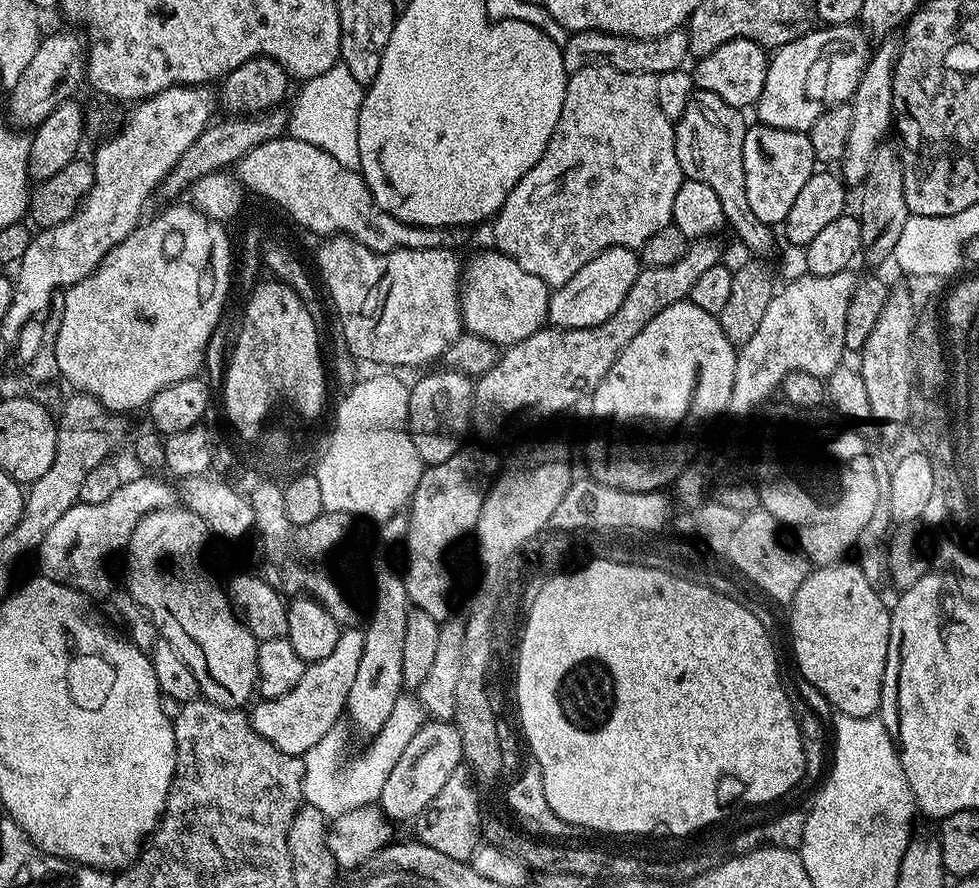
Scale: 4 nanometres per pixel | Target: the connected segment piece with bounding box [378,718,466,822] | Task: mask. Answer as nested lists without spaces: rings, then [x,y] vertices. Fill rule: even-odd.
[[[439,718],[433,719],[431,723],[430,726],[428,724],[419,728],[414,738],[410,739],[410,744],[406,746],[382,787],[378,807],[392,822],[415,821],[442,786],[458,772],[461,767],[459,764],[465,759],[466,740],[460,737],[455,723]]]

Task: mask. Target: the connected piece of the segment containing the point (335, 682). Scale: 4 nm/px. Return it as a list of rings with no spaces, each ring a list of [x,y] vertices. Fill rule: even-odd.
[[[348,626],[341,631],[338,642],[334,642],[334,650],[326,654],[326,658],[313,660],[307,665],[302,674],[302,679],[298,681],[298,686],[290,690],[290,694],[282,694],[282,698],[277,700],[260,700],[257,708],[250,712],[252,728],[266,742],[270,742],[278,750],[282,750],[291,756],[303,757],[304,753],[314,747],[316,743],[333,731],[335,725],[345,715],[350,698],[350,686],[354,686],[354,678],[358,675],[358,664],[362,658],[364,649],[364,633],[359,627]]]

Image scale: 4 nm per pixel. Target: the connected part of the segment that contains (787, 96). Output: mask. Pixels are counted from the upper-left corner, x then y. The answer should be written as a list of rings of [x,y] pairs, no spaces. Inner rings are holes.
[[[856,24],[820,26],[775,49],[768,61],[762,94],[754,105],[754,111],[760,115],[759,123],[807,133],[829,106],[849,103],[856,92],[856,81],[862,78],[868,64],[870,44],[868,48],[864,36],[865,29]],[[832,60],[841,60],[844,65],[839,68]]]

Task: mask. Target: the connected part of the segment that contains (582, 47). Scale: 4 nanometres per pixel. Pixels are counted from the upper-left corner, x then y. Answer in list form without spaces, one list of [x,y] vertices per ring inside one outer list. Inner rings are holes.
[[[684,30],[667,32],[651,40],[633,40],[627,36],[615,36],[612,32],[574,32],[570,42],[562,49],[564,68],[570,74],[591,64],[611,64],[623,72],[651,72],[659,74],[681,67],[689,59],[688,33]]]

